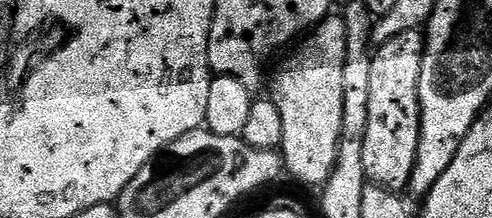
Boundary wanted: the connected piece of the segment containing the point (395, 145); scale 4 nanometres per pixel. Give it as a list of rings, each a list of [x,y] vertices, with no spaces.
[[[420,30],[398,34],[398,38],[390,38],[385,44],[379,45],[372,54],[372,66],[370,68],[370,114],[366,118],[366,142],[362,142],[362,166],[364,167],[365,177],[378,188],[387,188],[389,190],[407,189],[412,182],[412,171],[416,165],[418,142],[420,141],[420,99],[418,98],[418,84],[420,75],[422,74],[424,37],[425,33]]]

